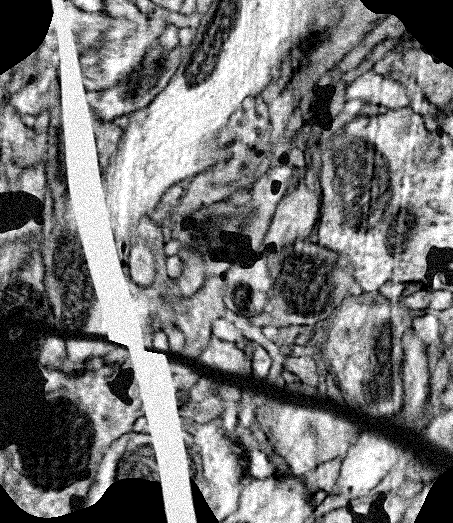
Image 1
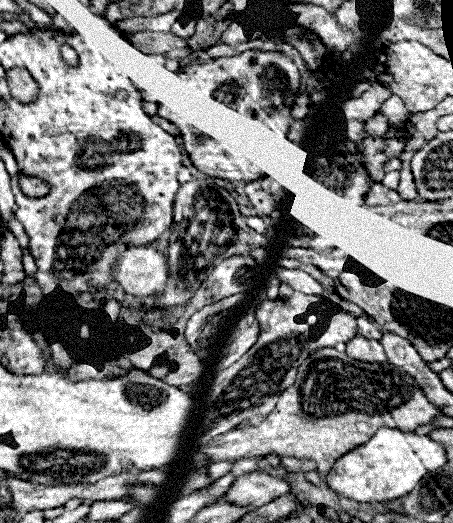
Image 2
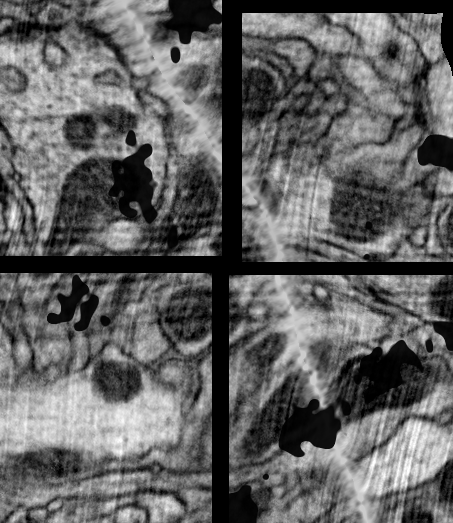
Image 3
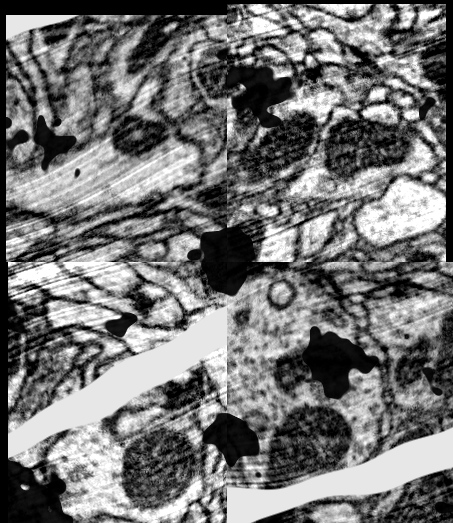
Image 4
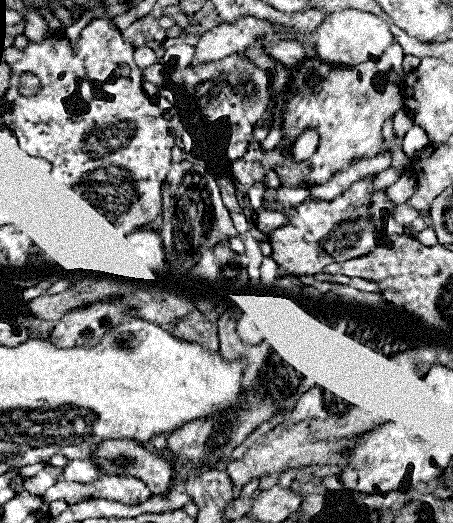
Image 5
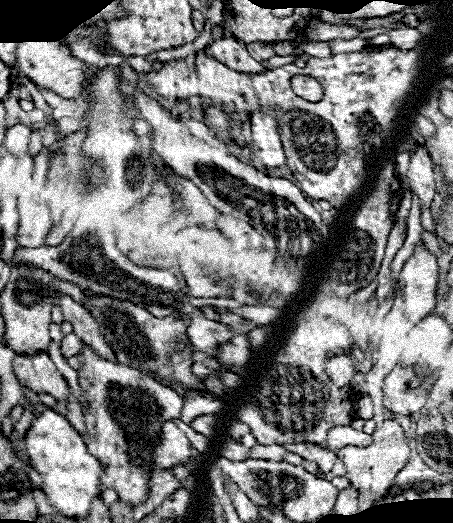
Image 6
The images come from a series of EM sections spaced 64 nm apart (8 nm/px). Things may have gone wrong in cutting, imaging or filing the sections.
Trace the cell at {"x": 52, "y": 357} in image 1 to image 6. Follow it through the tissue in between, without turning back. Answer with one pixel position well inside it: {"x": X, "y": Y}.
{"x": 172, "y": 448}

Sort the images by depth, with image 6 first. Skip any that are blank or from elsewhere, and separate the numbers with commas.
6, 4, 3, 2, 5, 1

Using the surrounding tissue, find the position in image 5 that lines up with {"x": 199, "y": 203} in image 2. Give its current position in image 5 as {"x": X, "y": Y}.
{"x": 187, "y": 191}

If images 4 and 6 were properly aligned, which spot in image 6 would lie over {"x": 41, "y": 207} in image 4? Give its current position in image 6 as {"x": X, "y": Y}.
{"x": 81, "y": 78}

